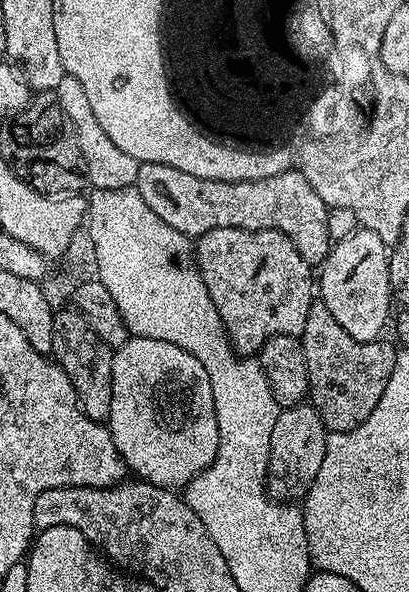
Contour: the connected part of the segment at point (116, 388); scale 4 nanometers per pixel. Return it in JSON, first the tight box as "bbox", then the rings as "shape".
{"bbox":[111,336,219,469],"shape":[[[132,336],[126,343],[118,346],[111,355],[111,433],[209,433],[207,435],[207,461],[203,469],[213,463],[219,450],[217,431],[217,411],[213,407],[213,387],[205,367],[189,351],[161,339]]]}

